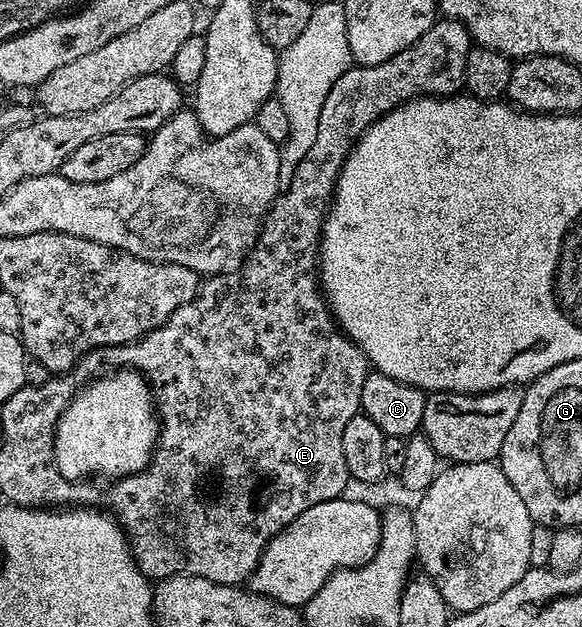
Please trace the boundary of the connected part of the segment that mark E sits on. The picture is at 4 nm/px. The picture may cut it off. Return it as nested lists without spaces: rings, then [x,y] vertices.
[[[438,18],[427,32],[420,34],[420,38],[416,38],[416,42],[408,46],[408,50],[392,54],[388,62],[359,64],[340,74],[332,90],[328,90],[328,98],[324,98],[324,107],[320,110],[320,123],[316,126],[316,139],[312,141],[312,150],[304,154],[300,166],[296,166],[292,174],[292,182],[285,185],[274,199],[273,206],[262,222],[258,241],[246,253],[242,267],[237,269],[236,274],[219,272],[217,276],[203,279],[192,302],[180,306],[180,310],[173,312],[156,330],[152,330],[132,344],[115,344],[114,347],[107,348],[101,353],[103,366],[110,368],[106,370],[126,367],[134,369],[149,381],[150,391],[153,393],[153,403],[160,427],[150,464],[142,472],[122,476],[107,483],[106,493],[102,496],[103,505],[101,504],[101,507],[113,513],[118,523],[122,525],[122,531],[130,541],[130,553],[134,555],[134,563],[151,581],[167,580],[169,576],[199,576],[217,584],[245,585],[256,570],[258,559],[262,557],[267,542],[273,536],[280,534],[280,530],[284,530],[293,520],[300,518],[304,510],[320,502],[339,499],[345,493],[342,491],[345,490],[346,484],[351,483],[348,466],[344,462],[344,426],[348,426],[348,422],[352,422],[352,418],[359,415],[362,407],[360,390],[364,390],[368,361],[366,355],[338,327],[338,321],[330,312],[330,305],[326,303],[326,297],[322,294],[318,274],[318,246],[322,219],[326,217],[326,210],[334,199],[334,185],[338,183],[342,163],[346,161],[346,155],[354,149],[354,143],[362,137],[366,128],[396,106],[414,99],[419,94],[441,98],[461,93],[466,83],[464,66],[468,62],[468,50],[471,47],[470,31],[460,21]]]

